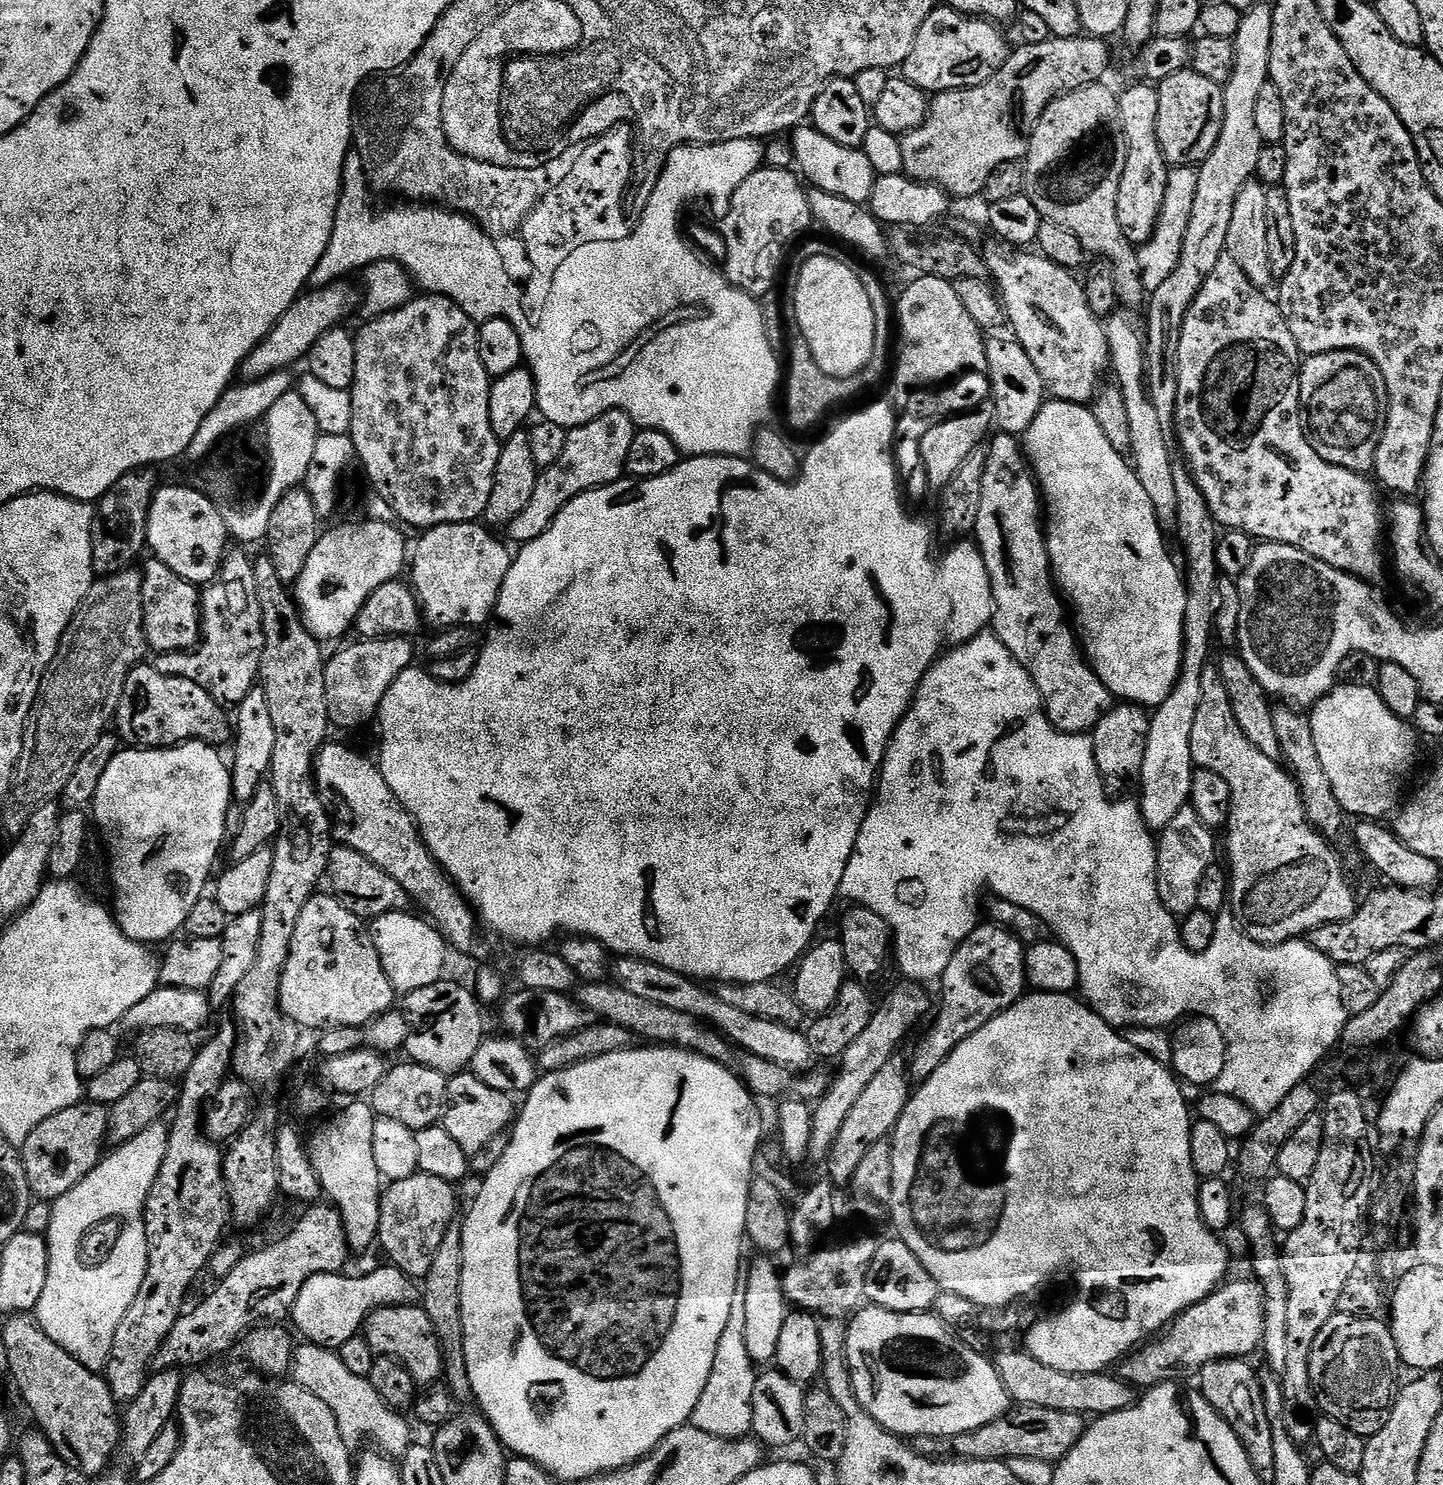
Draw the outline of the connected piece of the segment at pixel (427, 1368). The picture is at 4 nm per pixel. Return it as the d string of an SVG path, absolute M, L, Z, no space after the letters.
M416 1304L390 1305L376 1308L364 1321L362 1335L377 1356L394 1358L414 1378L418 1386L431 1386L444 1374L444 1355L438 1334L422 1306Z

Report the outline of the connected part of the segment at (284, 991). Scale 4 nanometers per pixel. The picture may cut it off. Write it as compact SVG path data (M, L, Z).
M317 894L310 898L310 902L306 902L305 908L302 909L302 915L298 918L298 926L294 926L294 942L290 942L290 954L286 958L286 966L284 972L280 975L280 1009L284 1012L289 1020L294 1021L301 1029L318 1028L317 1030L327 1030L340 1027L358 1027L362 1028L377 1019L384 1012L393 1011L398 995L392 989L390 979L386 976L386 971L382 968L382 962L379 961L378 950L372 944L372 937L366 931L366 924L363 919L354 914L350 914L350 910L346 910L346 906L342 906L342 902L338 902L335 896L331 894Z

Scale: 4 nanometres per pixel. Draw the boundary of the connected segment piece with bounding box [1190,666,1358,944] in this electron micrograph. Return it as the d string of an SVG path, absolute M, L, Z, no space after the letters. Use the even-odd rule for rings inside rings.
M1209 666L1202 670L1202 702L1198 702L1198 714L1194 717L1194 730L1190 730L1190 754L1192 755L1193 765L1197 769L1205 768L1218 774L1229 787L1230 802L1232 803L1232 812L1228 816L1226 833L1228 832L1228 864L1226 863L1227 878L1230 881L1230 911L1236 917L1236 923L1241 932L1248 936L1254 942L1259 944L1284 944L1288 940L1294 940L1303 937L1312 932L1318 926L1326 922L1342 922L1356 913L1358 907L1358 896L1348 889L1348 880L1344 877L1344 868L1340 865L1340 860L1336 857L1336 852L1331 848L1329 841L1321 836L1304 816L1304 803L1300 797L1300 787L1296 781L1277 761L1271 760L1262 754L1261 750L1251 744L1250 739L1246 738L1238 722L1234 718L1234 710L1231 709L1230 698L1227 696L1226 686L1220 677L1216 666Z

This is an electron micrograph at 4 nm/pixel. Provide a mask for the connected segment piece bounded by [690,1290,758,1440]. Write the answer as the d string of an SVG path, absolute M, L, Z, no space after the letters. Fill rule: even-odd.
M738 1290L730 1306L730 1322L726 1322L726 1330L722 1330L722 1338L718 1338L718 1350L714 1354L714 1370L710 1370L710 1382L706 1382L706 1390L702 1390L698 1406L694 1406L691 1427L706 1430L706 1434L714 1434L723 1440L747 1437L752 1432L752 1399L757 1375L757 1365L746 1350L745 1293Z

